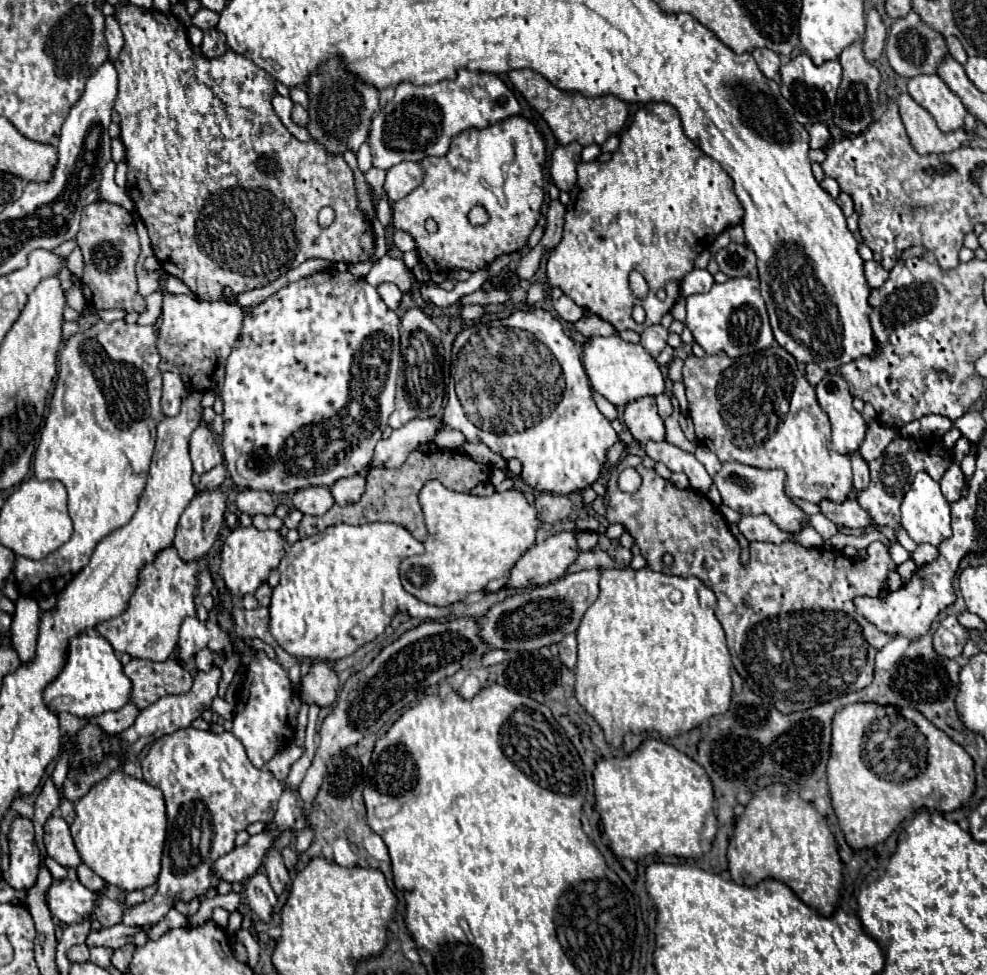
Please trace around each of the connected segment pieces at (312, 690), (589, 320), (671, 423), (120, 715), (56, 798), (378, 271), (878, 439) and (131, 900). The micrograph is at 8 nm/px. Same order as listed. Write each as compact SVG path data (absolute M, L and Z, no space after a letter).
M314 663L310 673L302 679L300 697L306 703L316 703L320 707L328 707L336 701L338 677L332 667L326 663Z
M582 317L580 321L576 321L574 323L574 329L576 331L580 331L582 335L586 335L586 337L596 337L596 335L612 335L612 333L616 333L614 331L614 327L610 325L610 323L606 323L606 321L602 321L600 317Z
M674 395L670 397L674 413L666 419L666 439L672 443L672 445L676 445L676 447L682 447L684 451L694 451L696 449L696 443L690 443L686 437L684 437L684 433L682 433L682 429L680 429L680 425L678 422L679 418L679 403Z
M126 703L118 711L108 711L106 715L84 719L84 723L94 723L102 733L116 735L116 733L122 733L124 729L128 729L134 723L134 719L138 717L138 713L140 711L134 707L134 703Z
M48 777L46 783L44 783L44 787L42 787L42 791L40 791L40 795L38 795L38 799L36 799L36 803L34 803L34 817L32 817L34 829L36 829L36 843L38 843L38 847L40 847L42 859L46 857L44 845L42 845L42 827L44 827L44 823L46 823L46 819L48 819L52 813L56 813L58 805L60 805L60 791L58 791L58 787L54 785L52 777Z
M382 257L380 261L374 263L370 273L364 277L372 287L378 287L384 281L392 281L400 287L400 291L414 291L420 289L422 283L412 279L412 273L406 269L402 259L392 259L392 257Z
M872 421L868 425L868 431L866 431L866 439L860 447L860 455L866 459L866 461L872 461L876 459L878 455L882 455L882 451L894 441L900 437L900 431L898 429L892 429L888 425L882 425L880 421Z
M154 883L154 885L146 887L146 889L136 889L136 891L126 893L126 907L132 907L132 905L142 903L142 901L148 901L148 899L156 893L156 887L158 887L158 885Z

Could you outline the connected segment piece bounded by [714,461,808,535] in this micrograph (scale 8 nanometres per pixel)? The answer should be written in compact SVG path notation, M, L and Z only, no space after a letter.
M724 463L714 475L714 485L722 495L722 503L740 515L768 515L782 531L798 535L808 527L808 515L786 495L786 473L778 469L756 469L742 463Z

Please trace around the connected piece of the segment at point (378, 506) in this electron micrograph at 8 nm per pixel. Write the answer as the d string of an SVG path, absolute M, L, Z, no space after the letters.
M436 449L436 451L430 451L430 453L412 451L402 467L396 467L396 469L370 467L366 493L362 495L362 499L358 503L354 503L350 507L334 505L330 511L326 511L320 517L304 515L304 519L300 521L298 533L300 533L300 537L310 537L310 535L316 535L318 531L324 531L326 527L340 525L340 523L364 525L364 523L372 523L372 521L390 521L390 523L404 525L418 541L426 541L428 529L426 529L424 513L422 513L422 507L420 507L420 501L418 501L418 493L424 487L424 483L428 483L430 479L438 479L450 491L470 493L478 483L488 481L490 475L492 475L490 465L476 463L460 451L452 451L452 449Z

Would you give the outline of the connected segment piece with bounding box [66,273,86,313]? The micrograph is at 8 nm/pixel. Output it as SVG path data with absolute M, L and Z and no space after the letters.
M72 273L72 287L68 289L68 295L66 295L66 299L68 299L68 305L72 307L72 309L76 309L78 313L84 309L84 305L86 305L86 299L84 299L84 295L82 295L82 289L80 289L80 279Z

